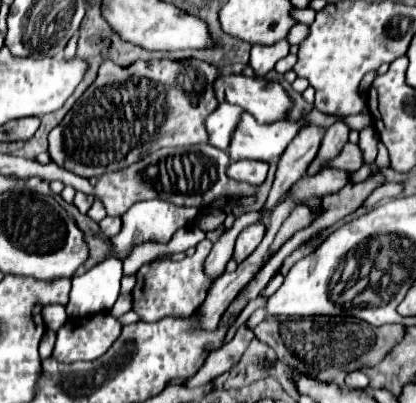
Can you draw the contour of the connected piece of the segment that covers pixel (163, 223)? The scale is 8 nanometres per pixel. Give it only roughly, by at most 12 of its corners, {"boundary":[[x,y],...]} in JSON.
{"boundary":[[165,200],[133,204],[111,238],[125,258],[135,244],[167,244],[195,222],[195,208]]}

